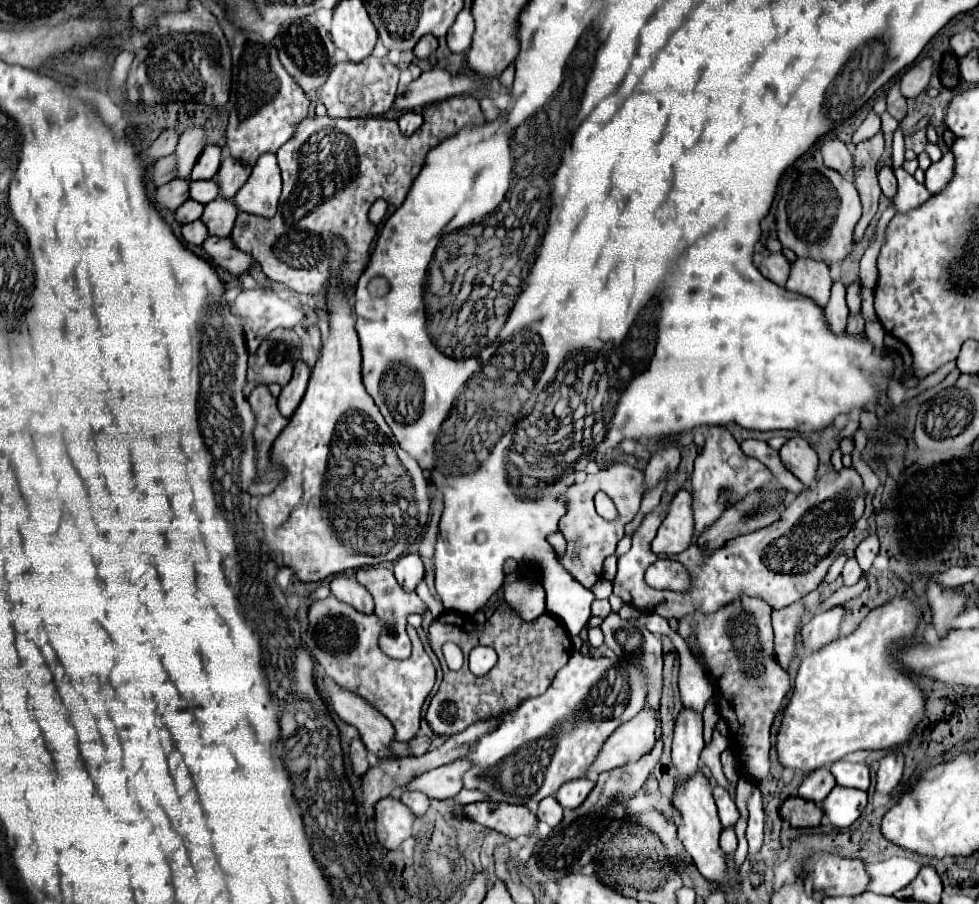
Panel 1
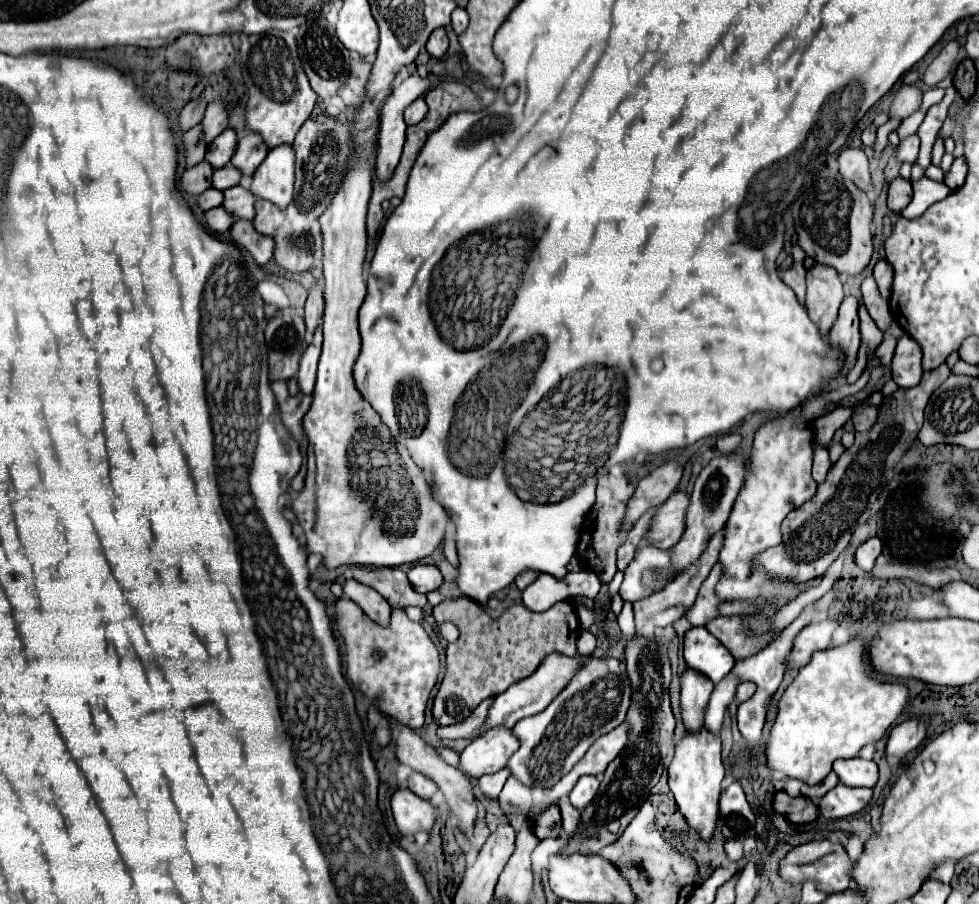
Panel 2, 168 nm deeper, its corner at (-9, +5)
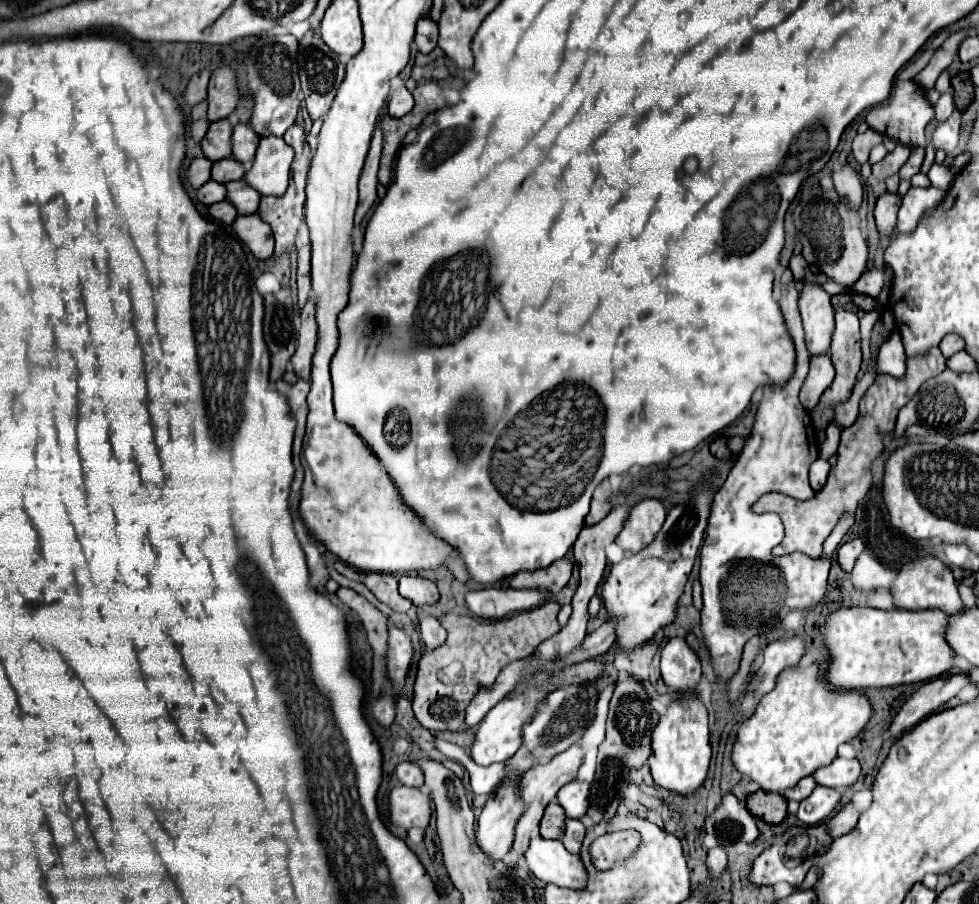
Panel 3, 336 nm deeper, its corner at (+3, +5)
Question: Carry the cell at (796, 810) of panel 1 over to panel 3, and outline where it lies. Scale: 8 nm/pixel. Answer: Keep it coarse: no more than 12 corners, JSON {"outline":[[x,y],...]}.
{"outline":[[757,790],[747,810],[769,824],[787,816],[781,794]]}

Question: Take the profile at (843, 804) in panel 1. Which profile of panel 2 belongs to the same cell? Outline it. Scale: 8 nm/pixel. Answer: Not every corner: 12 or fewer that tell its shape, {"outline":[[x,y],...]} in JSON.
{"outline":[[837,784],[819,804],[821,816],[839,820],[861,812],[871,788]]}

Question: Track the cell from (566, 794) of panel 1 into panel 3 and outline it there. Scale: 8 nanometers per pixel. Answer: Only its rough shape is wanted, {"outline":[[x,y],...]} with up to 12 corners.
{"outline":[[573,780],[559,790],[569,818],[587,814],[589,784]]}

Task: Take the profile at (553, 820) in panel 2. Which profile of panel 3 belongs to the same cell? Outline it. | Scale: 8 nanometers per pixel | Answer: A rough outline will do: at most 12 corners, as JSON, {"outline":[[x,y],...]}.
{"outline":[[551,802],[541,820],[543,838],[561,838],[565,812]]}

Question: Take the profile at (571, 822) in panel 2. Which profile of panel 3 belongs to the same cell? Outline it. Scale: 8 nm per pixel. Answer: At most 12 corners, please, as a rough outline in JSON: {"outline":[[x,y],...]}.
{"outline":[[567,818],[561,842],[571,854],[579,854],[585,838],[581,820]]}

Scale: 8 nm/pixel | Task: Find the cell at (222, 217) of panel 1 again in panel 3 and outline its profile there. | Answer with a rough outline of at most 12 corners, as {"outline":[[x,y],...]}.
{"outline":[[245,180],[227,184],[239,214],[253,214],[261,194]]}

